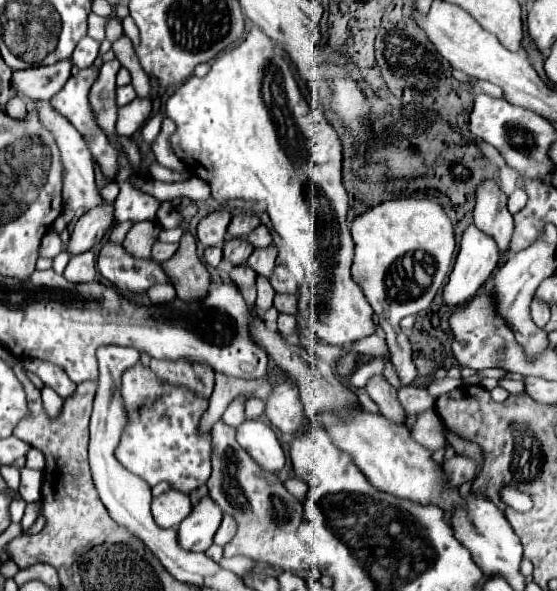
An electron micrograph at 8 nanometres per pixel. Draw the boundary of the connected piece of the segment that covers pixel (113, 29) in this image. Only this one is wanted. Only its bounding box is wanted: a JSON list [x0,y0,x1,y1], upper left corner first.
[105,16,121,40]

